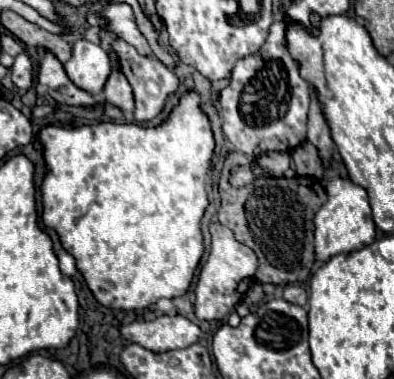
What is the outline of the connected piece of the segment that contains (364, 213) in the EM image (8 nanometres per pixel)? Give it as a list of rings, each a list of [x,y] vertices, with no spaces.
[[[348,177],[324,179],[324,187],[328,199],[314,217],[314,225],[316,225],[314,245],[316,245],[316,257],[320,261],[326,261],[336,253],[350,253],[354,249],[362,249],[364,245],[370,245],[376,237],[376,225],[372,219],[368,193],[364,187],[352,183]]]

